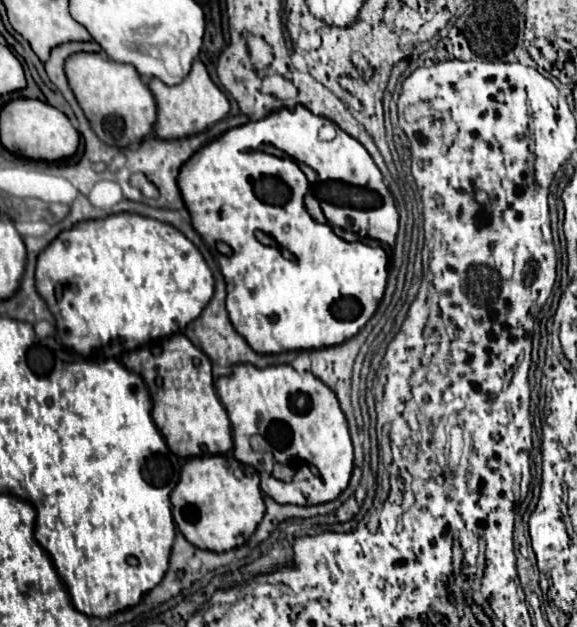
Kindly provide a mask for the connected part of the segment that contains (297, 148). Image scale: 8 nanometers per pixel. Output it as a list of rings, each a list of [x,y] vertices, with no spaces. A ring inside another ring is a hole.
[[[295,106],[293,110],[283,108],[279,112],[271,112],[263,120],[249,120],[243,126],[237,126],[237,128],[227,130],[217,140],[213,140],[211,144],[205,144],[199,152],[195,152],[195,156],[191,156],[191,160],[187,160],[187,164],[183,164],[183,172],[179,172],[179,190],[183,192],[183,202],[185,202],[185,208],[191,214],[193,228],[199,232],[199,236],[205,240],[205,244],[207,246],[217,246],[219,242],[223,242],[223,244],[227,244],[231,248],[231,254],[229,256],[219,254],[219,258],[217,258],[219,268],[221,268],[223,278],[225,278],[225,284],[227,284],[227,312],[229,312],[229,320],[231,320],[233,328],[247,340],[247,344],[255,352],[259,352],[259,354],[277,354],[277,352],[287,352],[287,350],[313,350],[313,348],[327,348],[327,346],[343,344],[343,340],[349,340],[351,336],[355,336],[365,326],[365,322],[373,316],[373,312],[377,310],[377,304],[381,302],[383,292],[385,292],[385,284],[387,284],[387,258],[381,258],[379,250],[373,256],[365,256],[361,252],[361,248],[363,248],[361,244],[363,242],[345,242],[345,240],[341,240],[341,238],[337,238],[333,234],[333,228],[335,226],[339,226],[339,228],[351,228],[361,238],[371,238],[371,240],[387,242],[389,246],[393,246],[399,228],[399,212],[395,206],[395,200],[391,200],[389,188],[383,184],[383,176],[381,176],[379,168],[375,166],[375,162],[369,156],[369,152],[355,138],[351,138],[349,134],[345,134],[335,122],[331,122],[331,120],[327,120],[323,116],[315,116],[305,106]],[[263,150],[285,150],[287,156],[293,156],[297,164],[301,162],[299,164],[301,170],[303,170],[303,166],[313,168],[317,172],[317,180],[309,186],[311,190],[309,188],[289,188],[287,186],[289,182],[281,182],[281,172],[273,170],[273,160],[277,158],[275,160],[275,166],[277,166],[277,162],[281,158],[279,156],[273,156],[273,154],[267,154]],[[307,192],[313,192],[317,196],[317,200],[321,200],[321,210],[323,210],[323,214],[327,218],[327,224],[317,224],[307,214],[305,204],[303,204],[303,196]],[[255,230],[263,230],[265,234],[269,234],[275,240],[277,246],[263,246],[263,244],[259,244],[255,240],[255,236],[253,236]],[[283,250],[287,250],[291,256],[285,258],[281,254]]]

